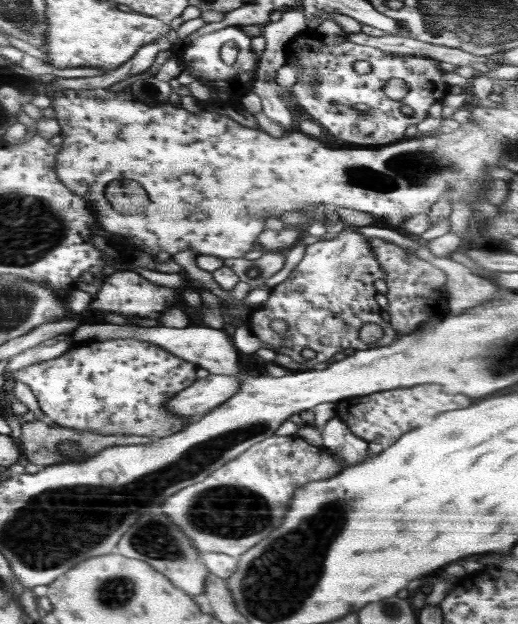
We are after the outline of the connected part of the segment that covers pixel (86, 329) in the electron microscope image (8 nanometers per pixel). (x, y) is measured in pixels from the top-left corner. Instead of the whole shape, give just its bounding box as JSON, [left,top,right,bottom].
[70,324,240,376]

